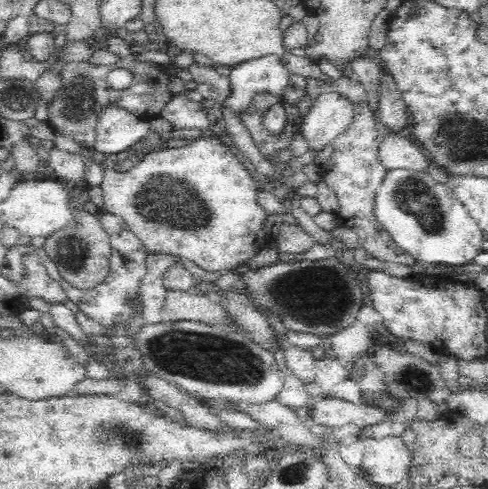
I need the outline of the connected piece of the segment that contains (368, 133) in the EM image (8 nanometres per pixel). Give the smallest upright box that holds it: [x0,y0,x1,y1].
[323,101,415,266]

